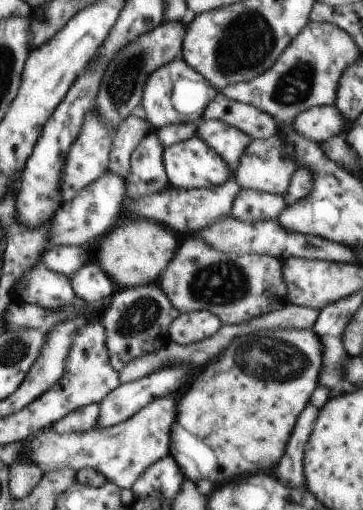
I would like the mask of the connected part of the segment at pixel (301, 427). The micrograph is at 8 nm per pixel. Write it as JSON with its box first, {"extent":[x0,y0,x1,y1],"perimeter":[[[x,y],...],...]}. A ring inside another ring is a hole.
{"extent":[272,403,319,487],"perimeter":[[[311,403],[306,404],[300,417],[295,423],[293,432],[286,448],[286,454],[282,456],[280,463],[272,470],[278,480],[286,480],[290,487],[305,486],[304,458],[308,438],[314,431],[314,424],[318,418],[319,409]],[[302,484],[302,486],[300,486]]]}

